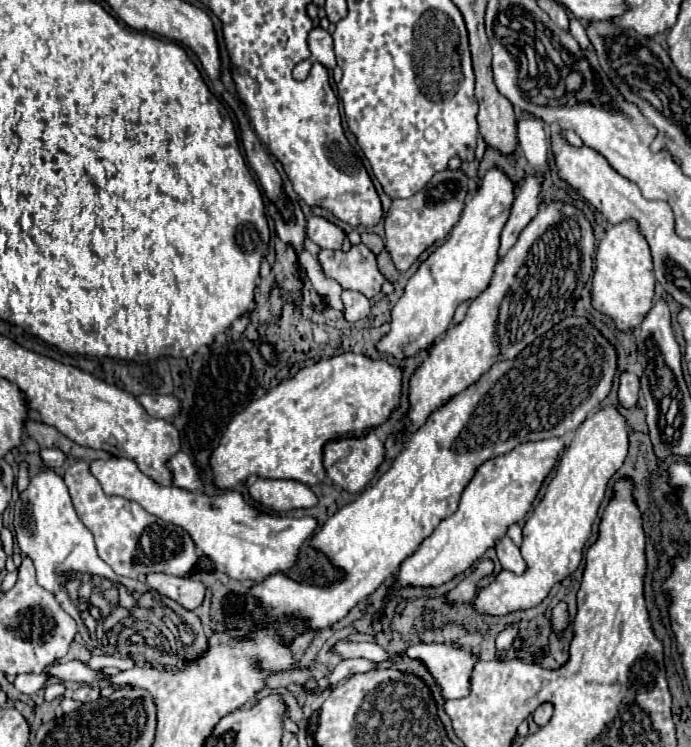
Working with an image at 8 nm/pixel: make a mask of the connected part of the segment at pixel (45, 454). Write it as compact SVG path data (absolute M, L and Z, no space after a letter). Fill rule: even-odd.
M42 449L40 459L42 459L42 465L46 469L56 469L56 467L60 467L64 463L66 455L60 449Z

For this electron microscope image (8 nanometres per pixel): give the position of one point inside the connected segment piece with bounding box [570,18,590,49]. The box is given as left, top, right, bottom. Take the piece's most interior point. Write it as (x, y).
(577, 30)

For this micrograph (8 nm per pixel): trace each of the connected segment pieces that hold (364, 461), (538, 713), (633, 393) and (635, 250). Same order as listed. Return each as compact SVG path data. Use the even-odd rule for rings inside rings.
M370 433L360 439L350 437L350 439L340 439L340 441L328 443L324 449L324 467L336 487L346 489L348 493L360 493L372 481L378 467L384 463L384 457L386 457L384 443L374 433Z
M542 703L542 705L534 711L534 715L532 715L532 717L534 717L534 723L540 725L540 727L546 725L546 723L550 721L550 717L552 717L552 711L554 711L554 705L552 705L552 703Z
M634 373L620 375L618 399L620 399L620 405L624 405L626 409L638 407L638 401L640 401L640 377L638 375Z
M622 221L618 225L612 225L606 229L604 239L598 245L596 251L596 267L594 267L594 277L592 277L592 305L594 309L610 315L614 323L620 329L634 329L640 325L642 317L650 311L652 299L654 299L654 269L652 269L652 257L650 257L650 247L642 233L638 233L638 223L636 221Z

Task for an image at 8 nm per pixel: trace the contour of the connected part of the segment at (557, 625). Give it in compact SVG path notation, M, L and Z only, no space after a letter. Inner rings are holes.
M558 603L552 611L552 627L556 633L562 633L568 625L568 609L566 609L566 603Z

